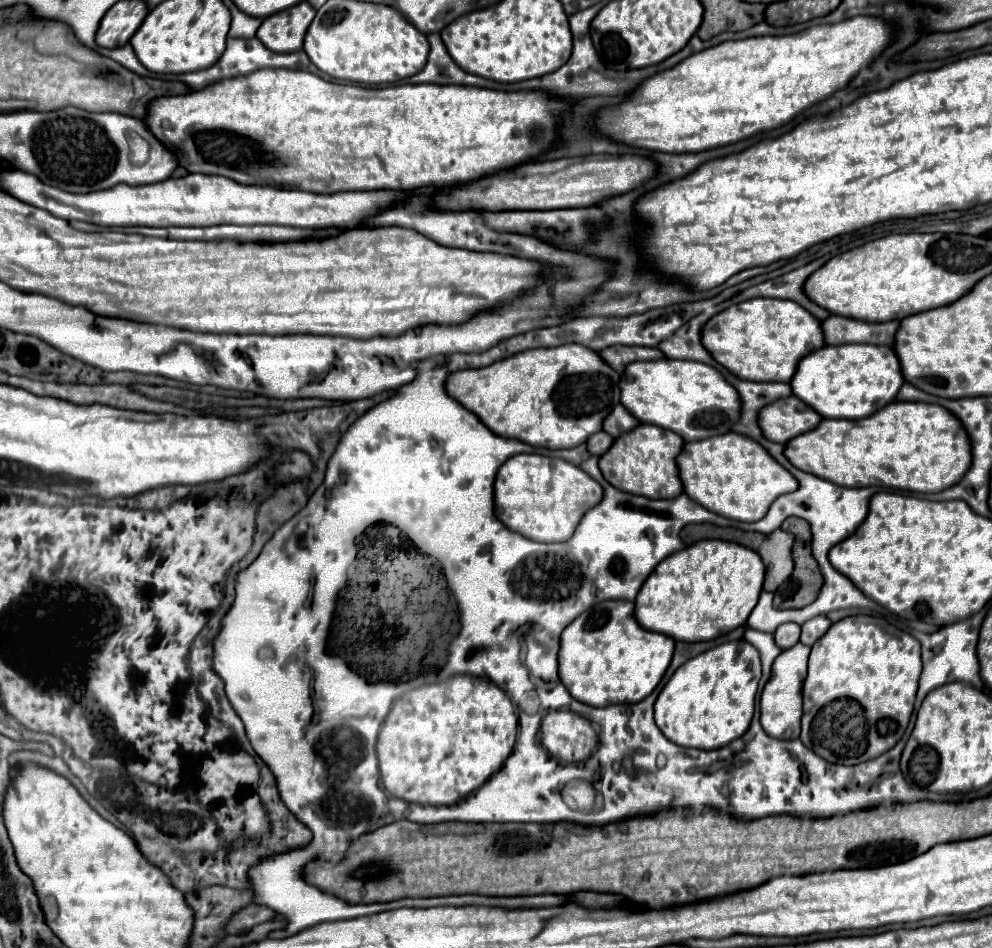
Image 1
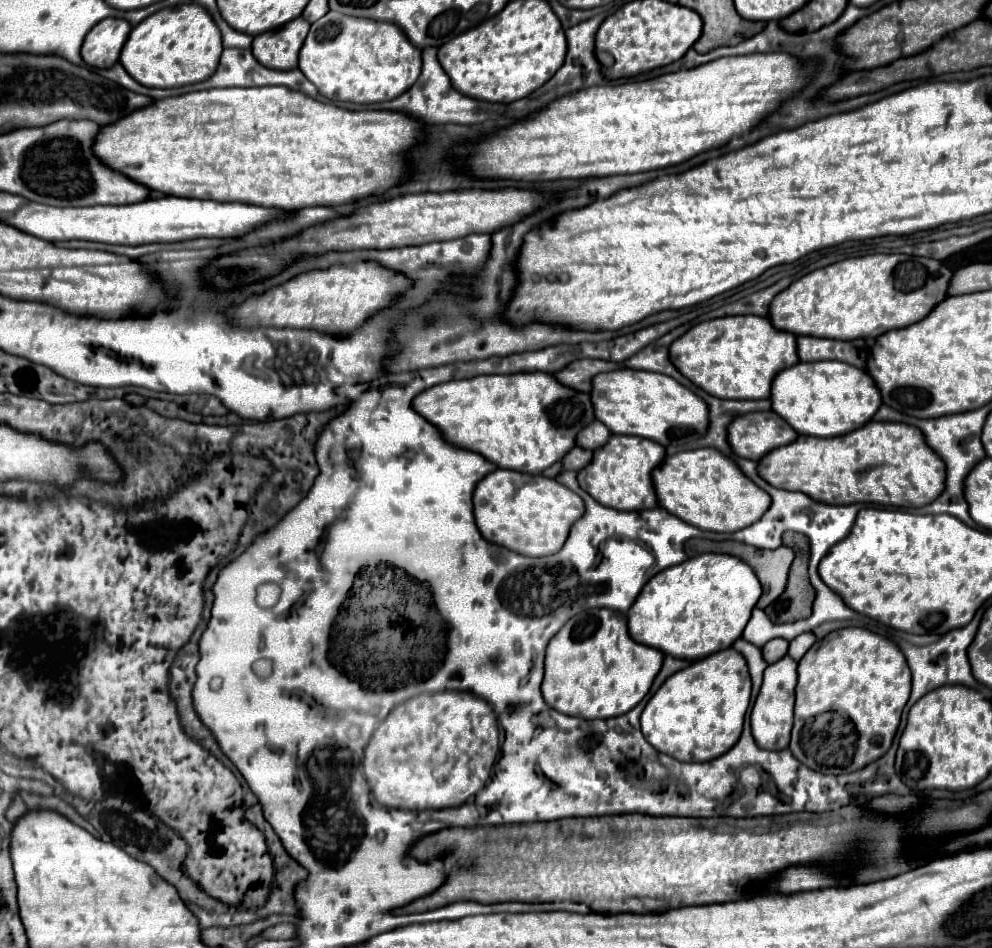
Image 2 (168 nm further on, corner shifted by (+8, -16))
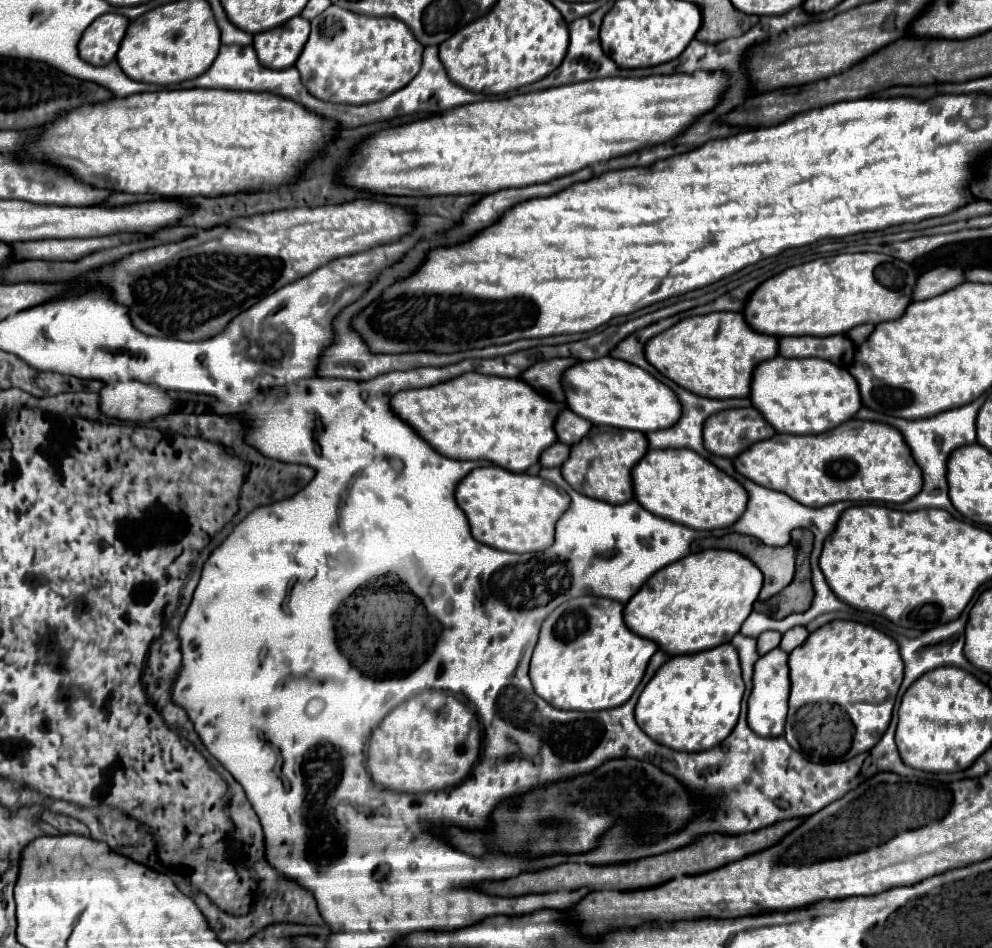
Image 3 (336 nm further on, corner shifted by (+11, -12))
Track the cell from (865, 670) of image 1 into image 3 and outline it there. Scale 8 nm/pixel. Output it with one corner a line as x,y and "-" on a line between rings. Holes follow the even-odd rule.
833,620
811,632
807,640
789,654
789,678
791,694
785,740
807,760
831,764
867,752
879,742
891,722
893,704
903,680
903,660
897,642
881,630
853,620

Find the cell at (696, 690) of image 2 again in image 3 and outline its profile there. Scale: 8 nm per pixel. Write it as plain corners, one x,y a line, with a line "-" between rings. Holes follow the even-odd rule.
721,644
717,648
703,650
697,654
673,656
655,672
655,676
643,688
635,706
635,720
649,738
653,738
655,742
667,748
685,750
685,752
709,750
709,748
719,746
735,728
739,710
741,710
743,692
745,692
745,684
741,680
739,658
731,644

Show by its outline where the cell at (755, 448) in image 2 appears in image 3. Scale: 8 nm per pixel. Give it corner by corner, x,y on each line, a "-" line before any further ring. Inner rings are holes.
755,408
721,410
703,424
703,446
723,458
735,458
751,444
767,440
775,430

